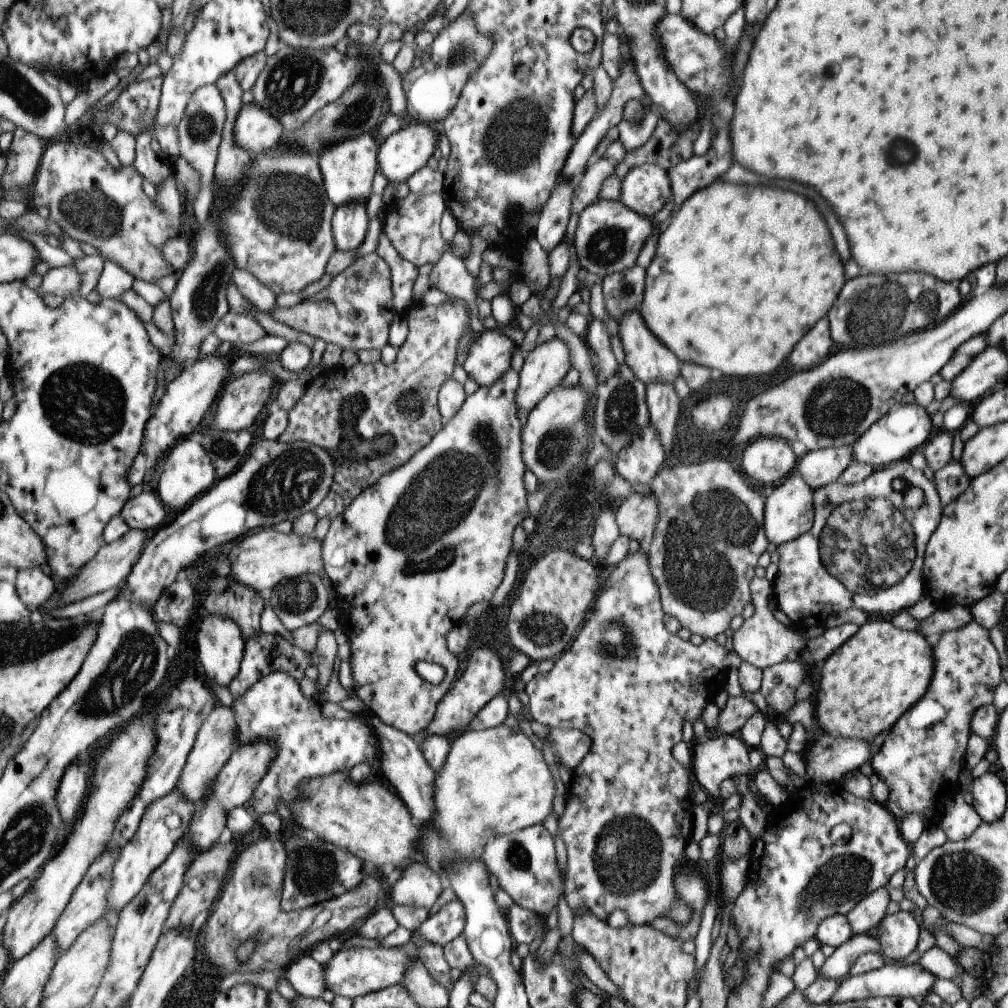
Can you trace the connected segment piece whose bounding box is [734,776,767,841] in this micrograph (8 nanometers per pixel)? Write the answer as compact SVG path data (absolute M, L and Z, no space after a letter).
M737 776L734 778L735 784L737 784L737 794L741 798L739 802L739 821L743 824L745 830L754 841L755 838L759 838L765 828L765 820L767 814L763 812L755 798L751 796L749 792L749 784L747 784L746 776Z

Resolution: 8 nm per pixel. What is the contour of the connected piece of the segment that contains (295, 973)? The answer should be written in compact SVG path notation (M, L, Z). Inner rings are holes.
M309 954L293 960L283 971L283 977L293 990L303 998L320 998L325 989L323 965L315 962Z

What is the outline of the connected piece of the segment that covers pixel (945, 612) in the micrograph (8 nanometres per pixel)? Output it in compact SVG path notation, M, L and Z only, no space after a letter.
M955 605L952 608L936 609L929 618L919 621L916 632L919 632L923 638L933 639L943 632L958 630L963 628L972 620L970 610L961 605Z

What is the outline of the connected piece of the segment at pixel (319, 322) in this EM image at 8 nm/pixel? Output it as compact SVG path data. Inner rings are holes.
M376 253L361 256L329 280L312 298L291 308L273 308L269 316L314 339L335 344L342 350L379 350L388 344L388 329L395 311L390 292L390 271Z

